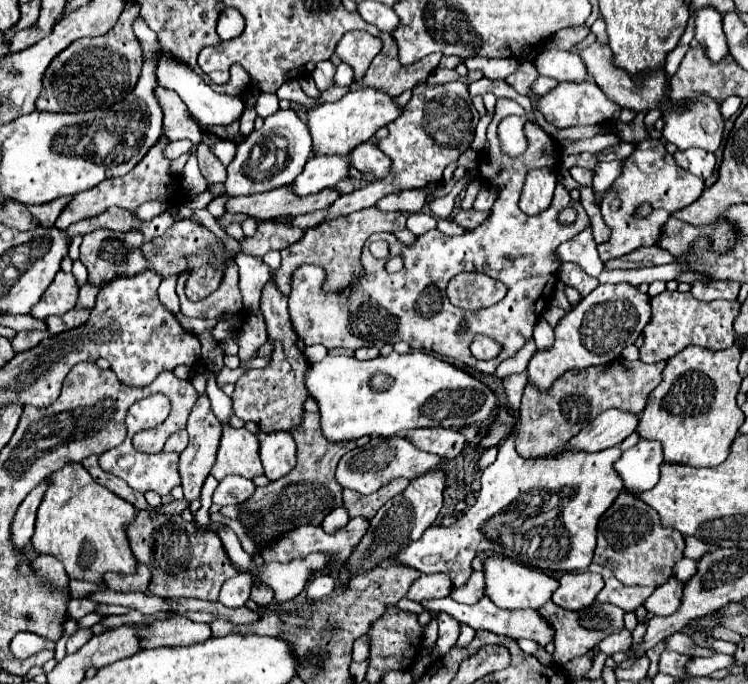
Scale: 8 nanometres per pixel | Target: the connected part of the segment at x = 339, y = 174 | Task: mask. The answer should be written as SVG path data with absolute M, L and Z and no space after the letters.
M349 155L343 157L311 157L309 163L305 163L305 171L293 181L293 191L297 195L309 195L317 193L325 187L333 187L341 179L349 177Z

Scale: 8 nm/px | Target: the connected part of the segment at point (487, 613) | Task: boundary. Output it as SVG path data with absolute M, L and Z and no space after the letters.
M443 597L443 599L431 599L431 601L425 601L423 607L427 607L429 611L443 611L443 613L449 613L451 617L455 617L457 621L461 623L467 623L469 627L473 629L487 629L487 631L493 631L497 635L507 635L507 637L513 637L513 639L533 639L539 643L539 649L534 656L543 663L543 665L553 665L553 657L545 651L545 645L553 641L553 627L549 627L549 623L545 623L545 619L541 619L541 615L537 615L537 611L533 609L517 609L517 611L511 611L511 609L501 609L497 607L489 597L483 597L479 603L475 605L463 605L463 603L457 603L453 601L451 597Z

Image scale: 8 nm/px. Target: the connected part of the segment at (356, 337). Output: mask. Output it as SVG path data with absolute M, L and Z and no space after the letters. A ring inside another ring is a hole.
M497 99L495 117L487 127L487 151L481 155L479 177L511 177L499 185L497 199L491 207L491 215L473 231L467 231L461 237L449 237L441 231L433 229L421 237L417 237L413 247L405 247L391 233L375 233L369 237L363 247L361 263L365 267L365 275L347 291L349 295L325 295L321 285L325 281L325 271L319 265L301 265L292 275L291 292L288 296L288 309L295 333L305 341L305 345L321 343L327 349L345 347L383 347L387 343L395 345L397 341L405 341L411 349L425 353L441 353L451 359L457 359L479 373L493 373L501 361L513 357L529 339L533 339L533 327L545 307L551 301L553 287L557 283L557 267L553 259L553 249L568 241L583 227L587 227L587 213L581 207L580 200L569 197L569 191L563 183L557 181L553 203L541 215L525 215L519 205L521 185L525 181L527 171L541 167L555 167L559 163L561 149L553 137L549 137L541 125L527 121L525 135L529 139L529 149L519 159L511 159L501 153L497 139L497 123L507 115L525 117L525 109L511 99ZM565 207L573 207L577 211L577 219L570 226L559 223L559 213ZM375 239L383 239L389 245L389 253L401 255L405 261L403 271L387 273L387 259L375 259L369 253L369 243ZM459 271L479 271L499 279L507 287L505 299L481 311L465 311L461 307L453 307L449 297L445 295L445 287L453 275ZM429 287L429 299L419 299L421 293ZM467 321L467 331L457 335L459 323ZM475 335L487 335L501 345L501 353L495 359L481 361L471 355L471 341Z

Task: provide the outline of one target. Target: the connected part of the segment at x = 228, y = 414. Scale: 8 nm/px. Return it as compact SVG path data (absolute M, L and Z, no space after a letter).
M213 373L209 375L209 381L207 381L207 397L211 401L211 409L217 415L217 419L223 425L229 425L229 419L233 417L233 401L217 387Z

